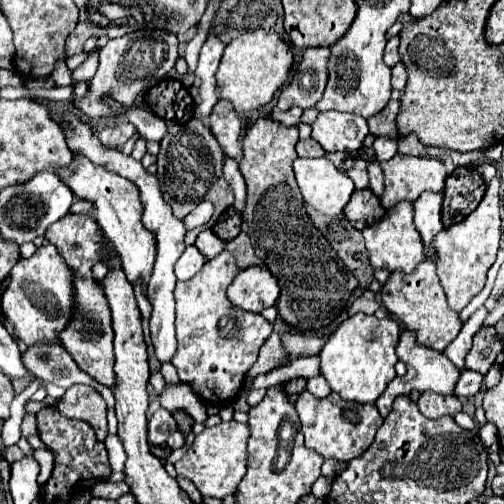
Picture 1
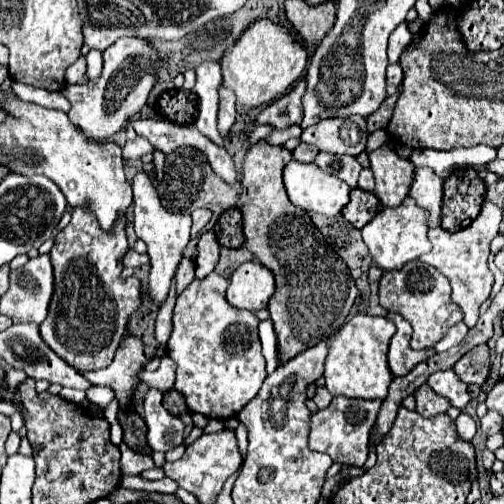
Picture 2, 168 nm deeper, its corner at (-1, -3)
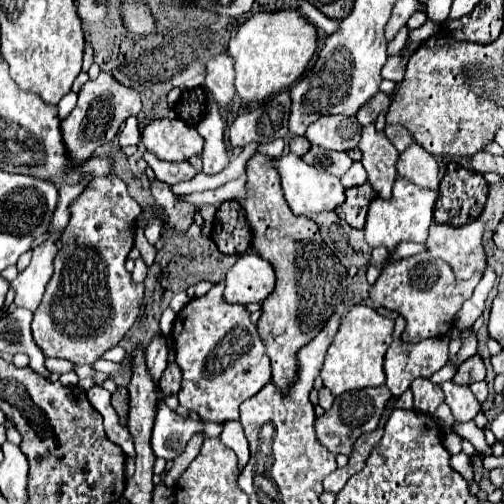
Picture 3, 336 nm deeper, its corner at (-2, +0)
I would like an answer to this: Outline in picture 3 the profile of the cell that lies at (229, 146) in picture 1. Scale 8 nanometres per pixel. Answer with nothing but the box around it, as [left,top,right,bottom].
[206,53,236,107]

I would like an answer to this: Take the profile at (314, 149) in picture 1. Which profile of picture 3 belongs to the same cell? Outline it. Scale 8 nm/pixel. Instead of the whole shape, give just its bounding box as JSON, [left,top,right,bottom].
[288,137,310,157]

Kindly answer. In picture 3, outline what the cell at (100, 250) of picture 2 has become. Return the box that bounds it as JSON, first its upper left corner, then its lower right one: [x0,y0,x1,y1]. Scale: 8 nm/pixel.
[32,175,144,365]

